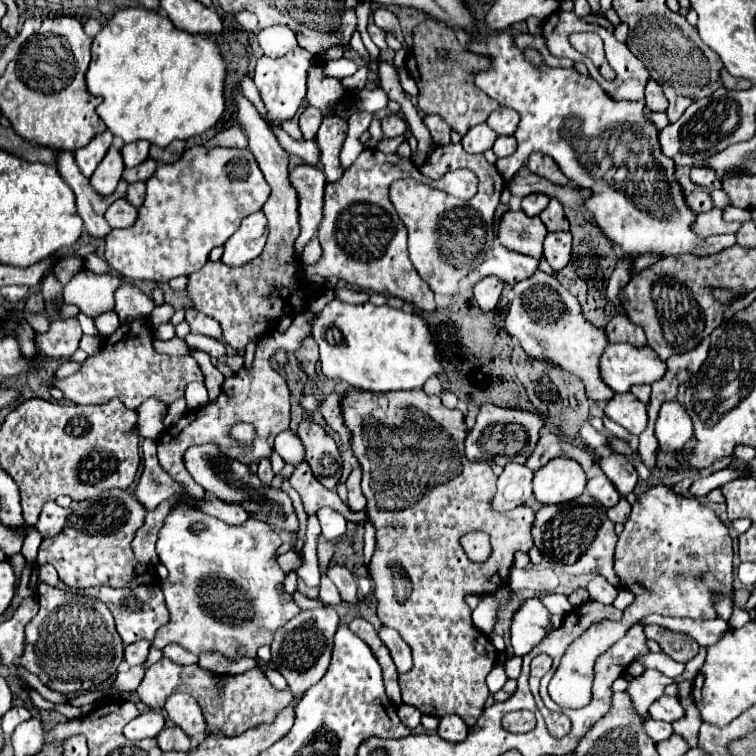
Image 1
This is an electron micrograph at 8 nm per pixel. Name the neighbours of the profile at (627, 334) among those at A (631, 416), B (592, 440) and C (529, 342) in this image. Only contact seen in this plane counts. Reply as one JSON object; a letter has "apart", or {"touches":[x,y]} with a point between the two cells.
{"A":"apart","B":"apart","C":{"touches":[607,336]}}

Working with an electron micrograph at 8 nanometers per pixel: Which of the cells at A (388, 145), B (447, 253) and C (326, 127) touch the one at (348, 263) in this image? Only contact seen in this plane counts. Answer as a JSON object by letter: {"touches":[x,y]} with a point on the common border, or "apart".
{"A":{"touches":[385,152]},"B":{"touches":[437,189]},"C":{"touches":[340,177]}}

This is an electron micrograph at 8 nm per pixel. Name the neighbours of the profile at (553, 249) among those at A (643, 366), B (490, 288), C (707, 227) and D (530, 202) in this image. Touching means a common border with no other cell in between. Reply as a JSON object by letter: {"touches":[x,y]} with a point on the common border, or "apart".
{"A":"apart","B":"apart","C":"apart","D":"apart"}

